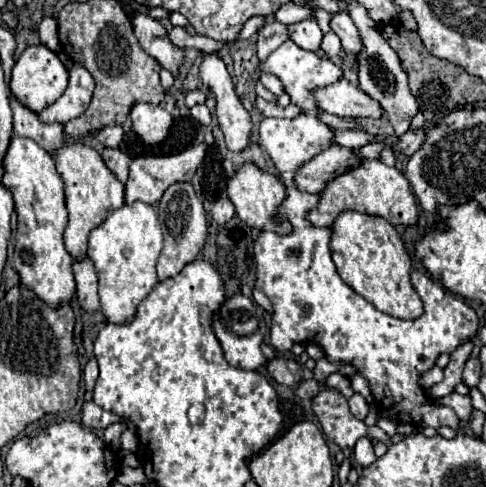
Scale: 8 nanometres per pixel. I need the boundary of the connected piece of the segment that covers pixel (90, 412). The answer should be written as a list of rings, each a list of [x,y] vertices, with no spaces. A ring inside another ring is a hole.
[[[86,402],[84,404],[84,408],[82,408],[82,424],[86,428],[104,430],[106,426],[110,426],[114,422],[120,422],[120,418],[114,412],[108,412],[108,410],[96,406],[94,402]]]

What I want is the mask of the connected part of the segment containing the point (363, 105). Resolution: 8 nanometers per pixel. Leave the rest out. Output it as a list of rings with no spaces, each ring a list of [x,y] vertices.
[[[346,78],[326,88],[318,88],[314,92],[314,98],[316,98],[316,104],[328,114],[352,116],[352,118],[374,118],[374,120],[382,118],[380,102],[372,100],[366,92],[356,88]]]

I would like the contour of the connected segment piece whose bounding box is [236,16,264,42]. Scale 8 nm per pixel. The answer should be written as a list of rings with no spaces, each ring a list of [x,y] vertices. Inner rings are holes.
[[[252,16],[252,18],[244,24],[242,34],[236,38],[236,42],[240,42],[240,38],[242,38],[242,40],[248,40],[248,38],[250,38],[262,24],[264,24],[264,16]]]

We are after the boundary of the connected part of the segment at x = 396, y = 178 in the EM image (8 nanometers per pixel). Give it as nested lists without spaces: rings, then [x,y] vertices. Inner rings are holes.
[[[362,160],[362,164],[358,168],[334,178],[322,190],[320,204],[318,204],[318,208],[314,208],[308,214],[308,220],[314,226],[330,228],[334,224],[336,216],[346,210],[380,216],[380,218],[388,220],[392,226],[400,226],[400,224],[414,226],[420,216],[420,208],[416,206],[416,198],[414,198],[414,192],[410,188],[410,182],[406,180],[406,176],[396,168],[382,164],[380,160]]]

